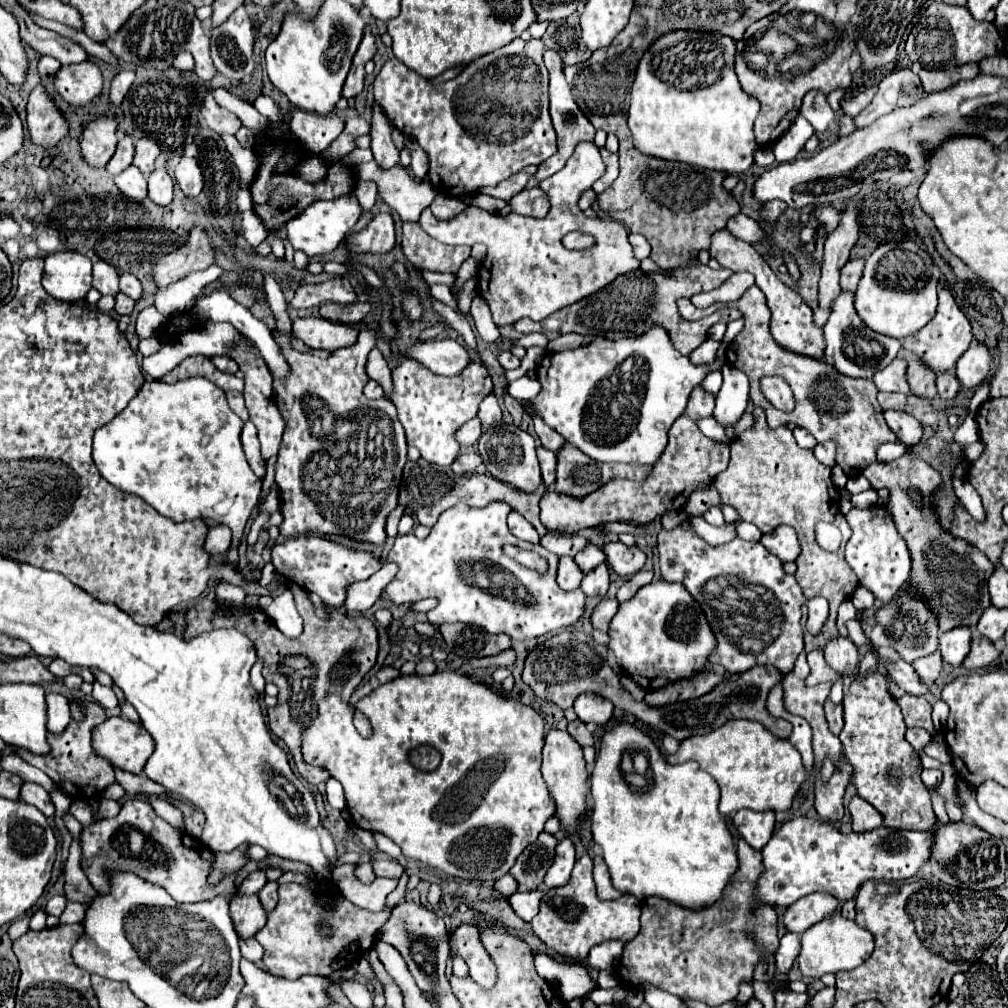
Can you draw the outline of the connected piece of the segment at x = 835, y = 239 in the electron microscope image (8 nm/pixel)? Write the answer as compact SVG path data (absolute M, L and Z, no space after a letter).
M849 202L843 210L841 224L825 240L825 258L821 264L821 278L819 278L819 306L827 312L831 310L831 302L835 300L835 294L839 294L841 290L839 274L841 274L841 268L849 262L851 248L855 246L859 236L855 210L857 210L855 204Z

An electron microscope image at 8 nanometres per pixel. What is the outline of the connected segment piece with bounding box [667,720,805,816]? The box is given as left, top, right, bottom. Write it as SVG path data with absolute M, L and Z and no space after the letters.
M729 720L711 734L685 738L679 750L667 756L669 764L683 764L687 760L699 762L701 770L717 780L721 788L719 812L723 816L731 816L741 808L751 808L755 812L787 810L805 780L801 754L787 740L775 738L753 720Z

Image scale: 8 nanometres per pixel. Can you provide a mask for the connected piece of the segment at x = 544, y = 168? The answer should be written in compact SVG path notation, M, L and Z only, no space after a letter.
M547 50L545 52L545 66L549 70L549 112L551 118L553 118L555 132L557 132L557 154L553 154L549 160L539 164L539 170L535 174L537 180L545 180L547 176L561 170L565 166L565 162L569 160L569 156L573 154L573 148L583 140L593 140L593 136L595 136L595 128L591 126L587 116L579 110L579 106L575 104L575 100L571 96L571 88L569 88L567 80L563 78L563 60L559 58L557 50Z

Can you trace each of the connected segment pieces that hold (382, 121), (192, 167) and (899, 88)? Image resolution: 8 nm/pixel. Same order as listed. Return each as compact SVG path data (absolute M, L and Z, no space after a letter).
M373 102L373 116L371 116L371 150L375 160L383 168L393 168L399 162L399 150L395 150L391 142L391 122L383 114L383 108L379 108L377 102Z
M183 156L175 168L175 178L177 178L177 184L185 196L195 198L203 190L203 172L199 168L197 158Z
M909 68L897 70L879 82L877 94L871 100L871 104L855 118L857 128L869 126L873 120L877 120L879 116L885 116L891 110L913 106L923 96L925 92L923 92L919 76L913 74Z

